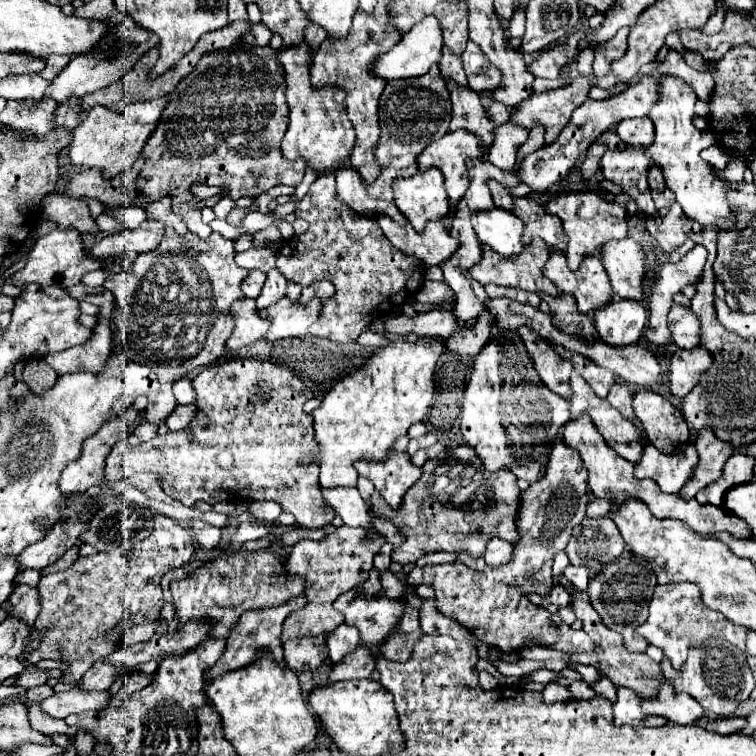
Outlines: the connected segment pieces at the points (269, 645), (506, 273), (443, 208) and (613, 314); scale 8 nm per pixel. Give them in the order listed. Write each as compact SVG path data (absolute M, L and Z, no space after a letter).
M288 604L276 606L276 608L266 608L266 610L250 610L244 612L238 620L238 624L230 630L230 636L226 640L226 648L222 658L218 660L218 664L210 670L212 674L208 676L220 676L222 672L230 672L230 670L238 670L242 666L248 666L260 650L270 650L274 654L274 658L280 662L282 660L282 642L280 642L280 632L282 632L282 622L284 618L290 614L292 610L288 610Z
M534 238L522 250L522 256L498 256L498 252L490 252L490 248L482 246L482 260L470 268L470 276L480 284L492 282L538 292L538 288L544 288L542 282L546 282L542 268L548 256L550 248L540 238Z
M438 168L416 172L410 178L397 178L392 189L398 210L408 218L416 232L422 232L428 220L440 220L450 210L442 172L438 172Z
M614 300L594 312L594 326L606 344L634 344L644 332L646 310L636 300Z

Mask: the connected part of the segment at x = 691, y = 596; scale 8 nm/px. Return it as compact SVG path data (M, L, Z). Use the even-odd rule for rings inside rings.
M690 582L660 586L660 592L654 592L648 604L648 620L638 628L638 632L648 640L648 644L662 648L676 670L686 662L688 646L704 646L708 640L726 640L744 650L746 642L746 628L740 628L728 622L722 614L708 610L700 600L698 586Z

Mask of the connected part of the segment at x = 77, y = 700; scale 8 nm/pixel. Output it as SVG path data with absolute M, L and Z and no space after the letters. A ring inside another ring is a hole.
M74 688L68 692L58 692L42 702L42 710L52 718L66 718L70 714L80 714L86 710L102 710L110 702L110 692L88 692Z

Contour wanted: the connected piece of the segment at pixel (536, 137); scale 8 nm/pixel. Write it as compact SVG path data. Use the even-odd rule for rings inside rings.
M534 124L526 144L522 144L522 148L518 150L518 160L524 160L530 152L536 152L542 146L544 146L544 128L542 128L542 124Z

